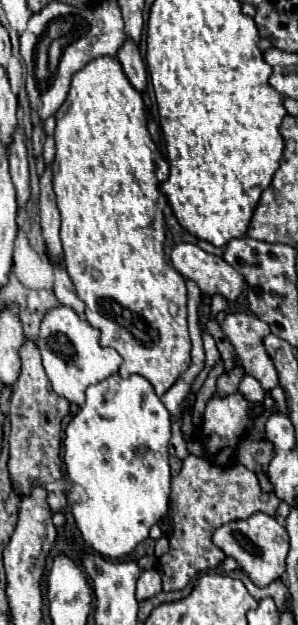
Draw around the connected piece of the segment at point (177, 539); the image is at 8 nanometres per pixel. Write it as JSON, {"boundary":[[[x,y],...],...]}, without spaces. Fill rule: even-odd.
{"boundary":[[[188,456],[178,476],[172,478],[170,492],[170,508],[172,508],[172,536],[170,536],[170,552],[158,560],[158,570],[162,576],[164,590],[182,590],[186,584],[196,578],[198,572],[212,570],[220,562],[224,562],[226,554],[212,544],[212,534],[226,522],[244,520],[254,512],[264,512],[268,516],[276,516],[280,500],[274,494],[268,494],[260,488],[258,478],[240,462],[230,468],[218,468],[216,464]]]}

